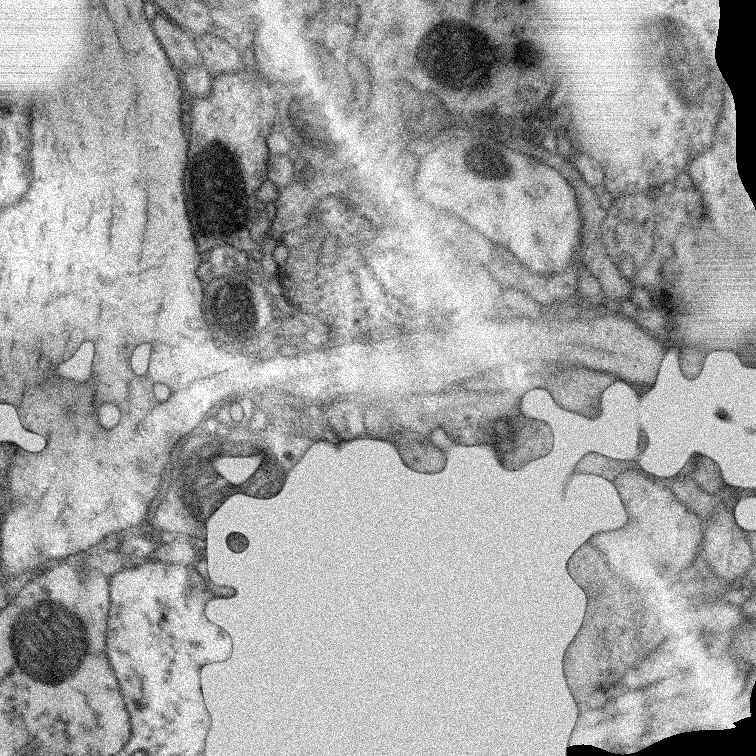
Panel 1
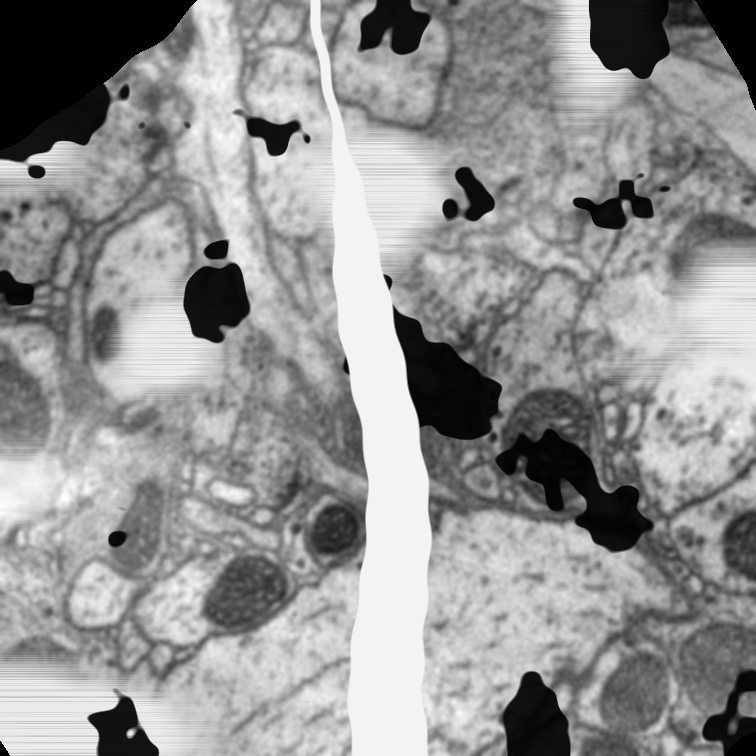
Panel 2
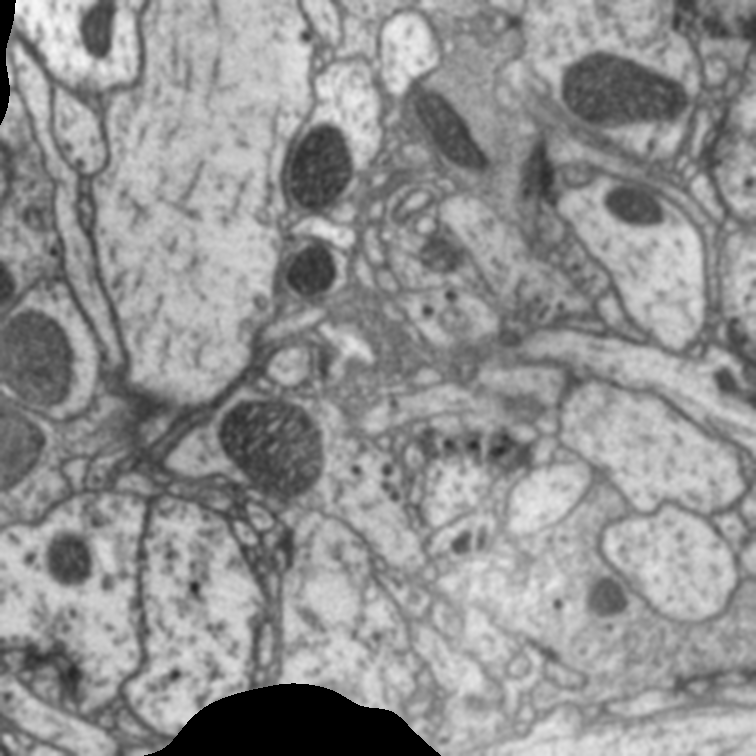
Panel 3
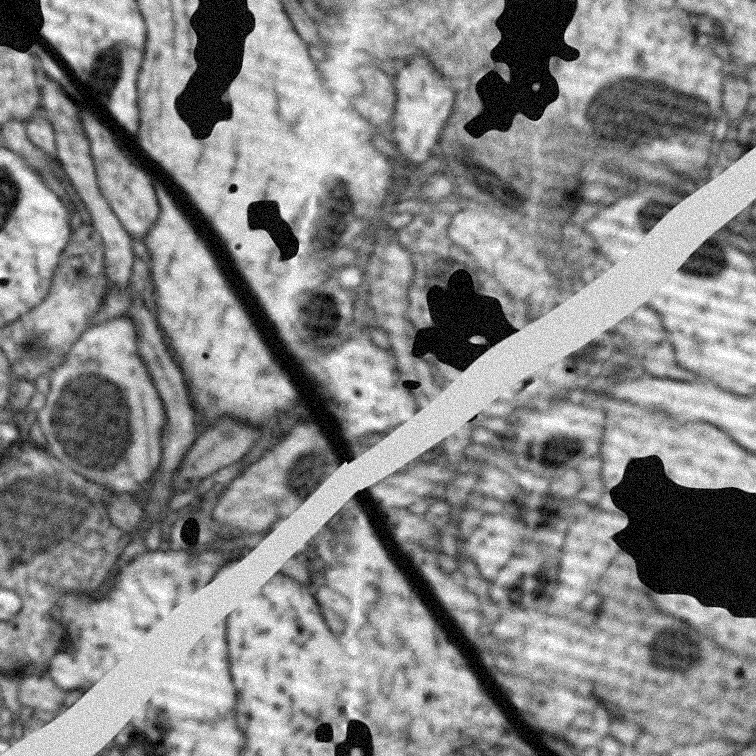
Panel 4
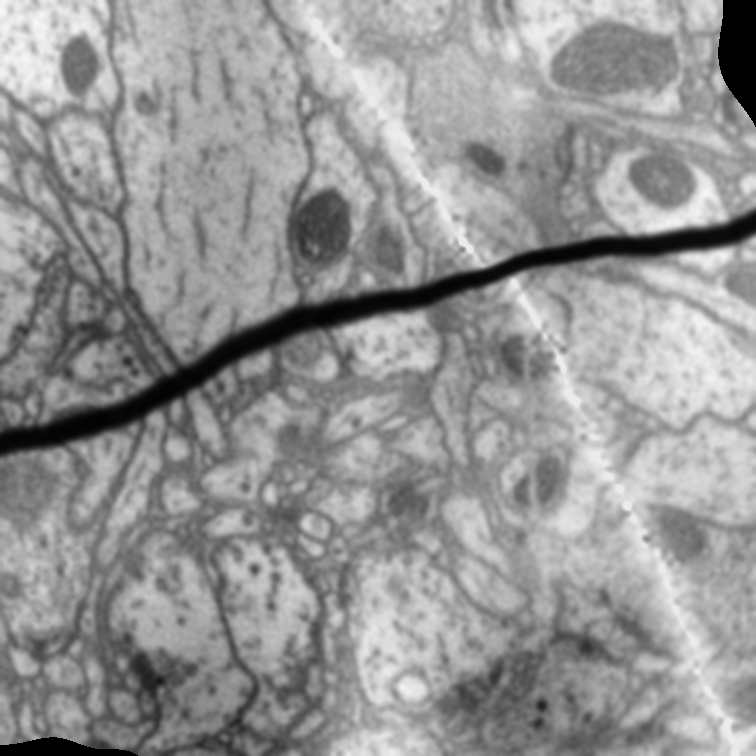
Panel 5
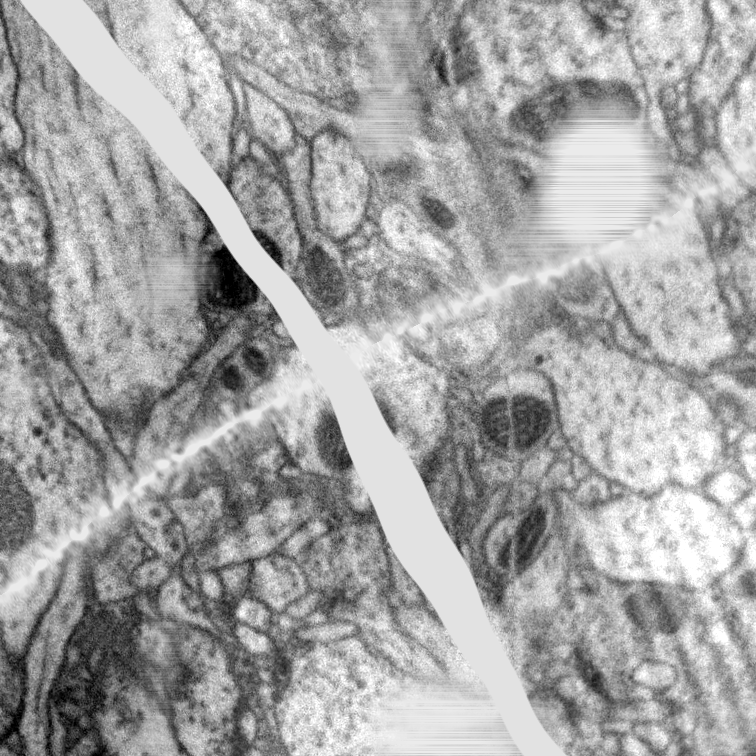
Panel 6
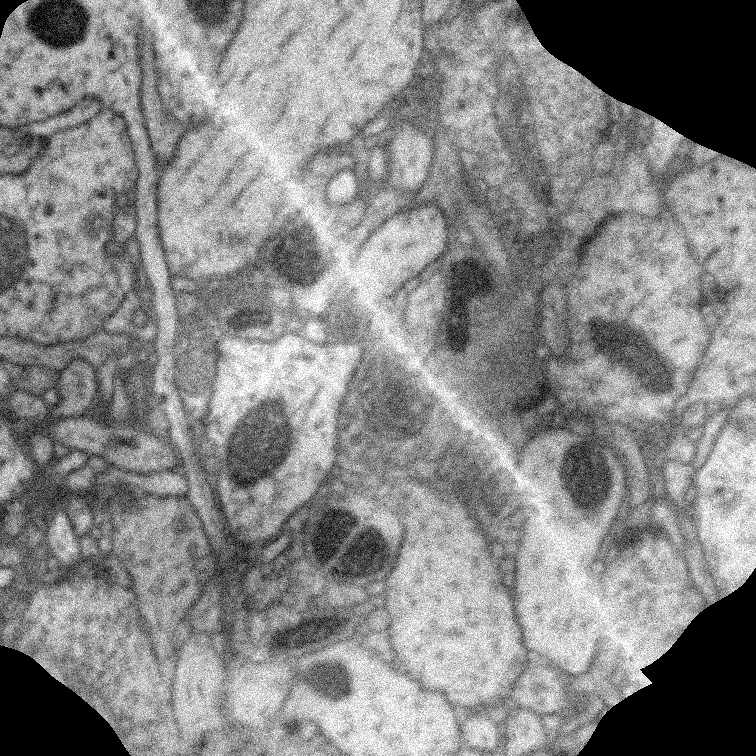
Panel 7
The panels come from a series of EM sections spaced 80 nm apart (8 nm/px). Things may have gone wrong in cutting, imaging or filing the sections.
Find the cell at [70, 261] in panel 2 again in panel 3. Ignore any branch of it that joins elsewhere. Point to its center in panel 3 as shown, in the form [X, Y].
[701, 187]

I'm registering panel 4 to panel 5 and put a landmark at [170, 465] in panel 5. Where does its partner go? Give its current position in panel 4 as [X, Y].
[183, 497]

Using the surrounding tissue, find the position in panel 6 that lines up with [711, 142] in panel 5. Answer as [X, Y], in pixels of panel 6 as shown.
[670, 181]

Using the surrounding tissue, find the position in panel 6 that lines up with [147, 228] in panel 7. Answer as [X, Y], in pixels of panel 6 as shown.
[90, 376]

